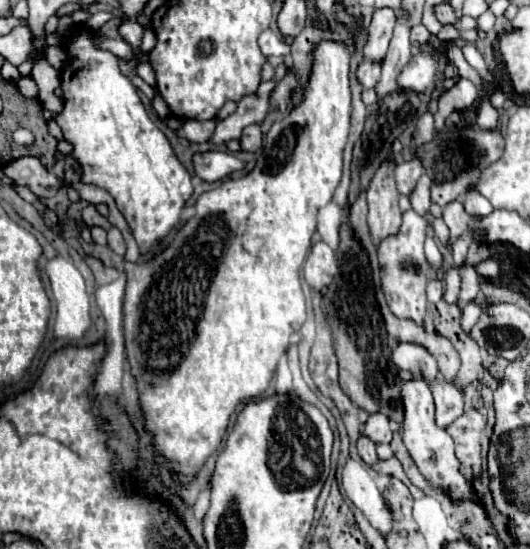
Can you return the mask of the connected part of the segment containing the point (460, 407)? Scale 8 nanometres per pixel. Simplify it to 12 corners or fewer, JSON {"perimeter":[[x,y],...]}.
{"perimeter":[[442,378],[430,382],[436,424],[446,428],[464,412],[464,392]]}

